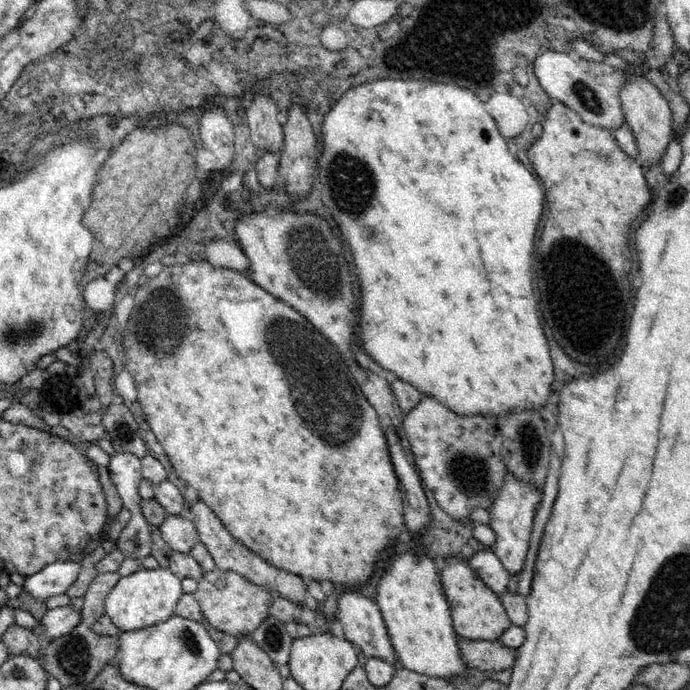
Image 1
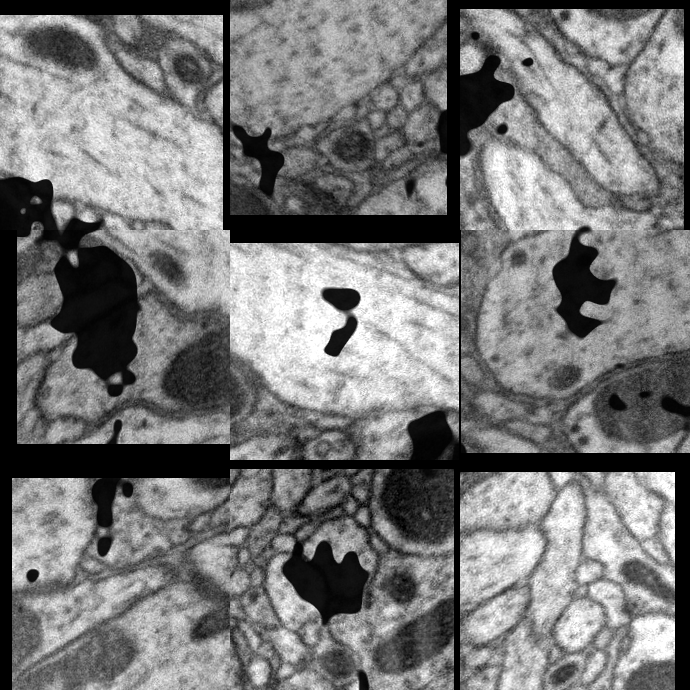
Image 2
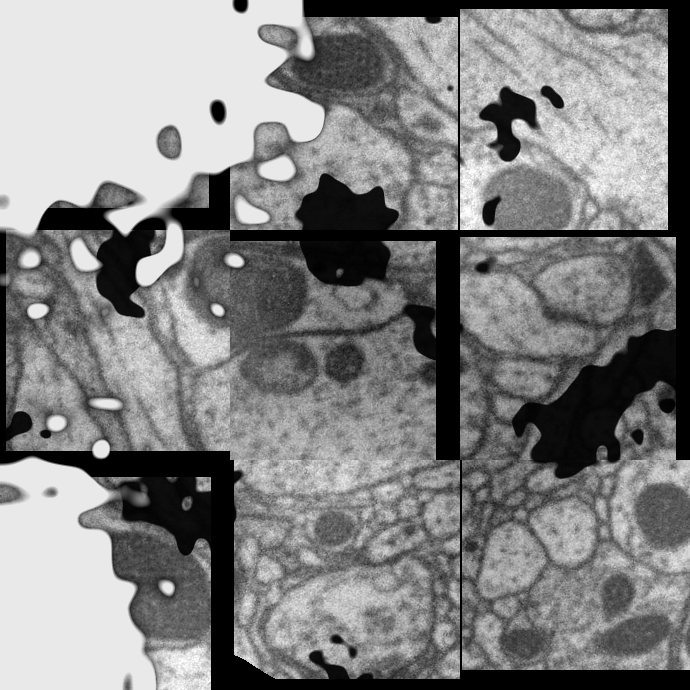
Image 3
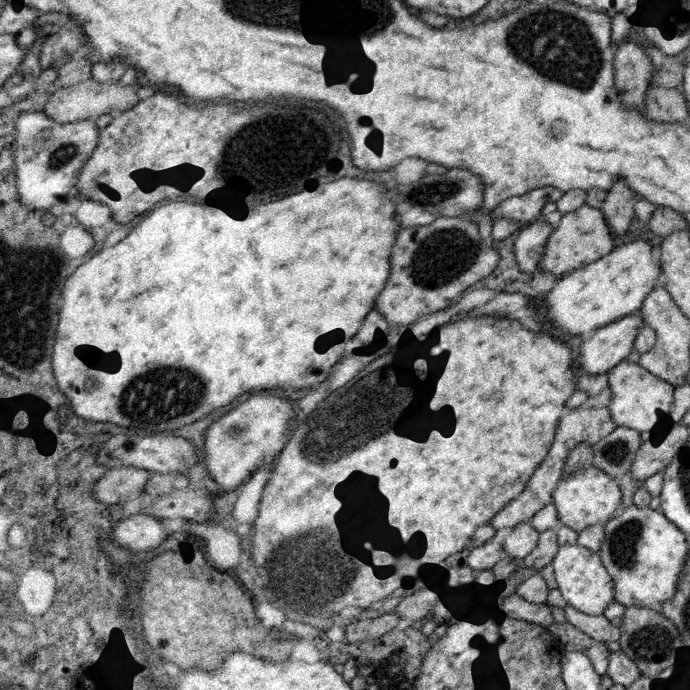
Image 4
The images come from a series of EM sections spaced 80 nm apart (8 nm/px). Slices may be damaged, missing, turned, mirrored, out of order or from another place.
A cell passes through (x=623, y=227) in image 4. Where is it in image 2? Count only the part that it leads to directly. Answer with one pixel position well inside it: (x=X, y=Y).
(x=554, y=583)

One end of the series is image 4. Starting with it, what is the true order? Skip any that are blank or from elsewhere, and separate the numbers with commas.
4, 1, 2, 3

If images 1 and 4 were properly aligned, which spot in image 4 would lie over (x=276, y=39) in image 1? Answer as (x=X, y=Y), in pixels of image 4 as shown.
(x=12, y=482)

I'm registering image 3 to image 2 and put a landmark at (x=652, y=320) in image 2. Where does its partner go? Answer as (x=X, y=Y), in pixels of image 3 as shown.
(x=285, y=215)

